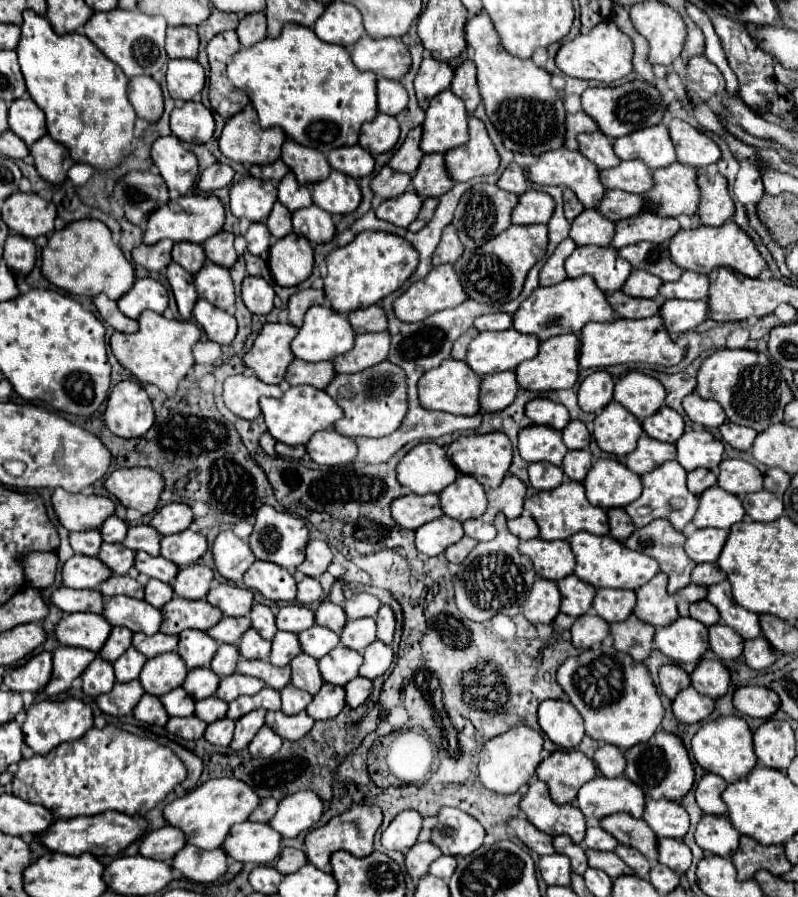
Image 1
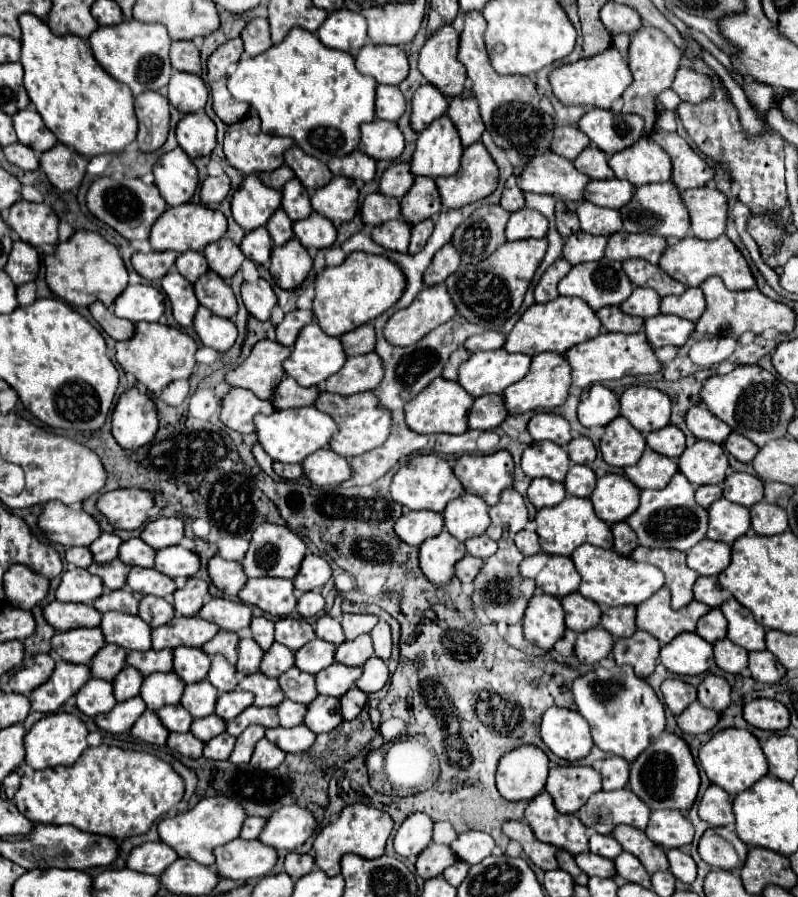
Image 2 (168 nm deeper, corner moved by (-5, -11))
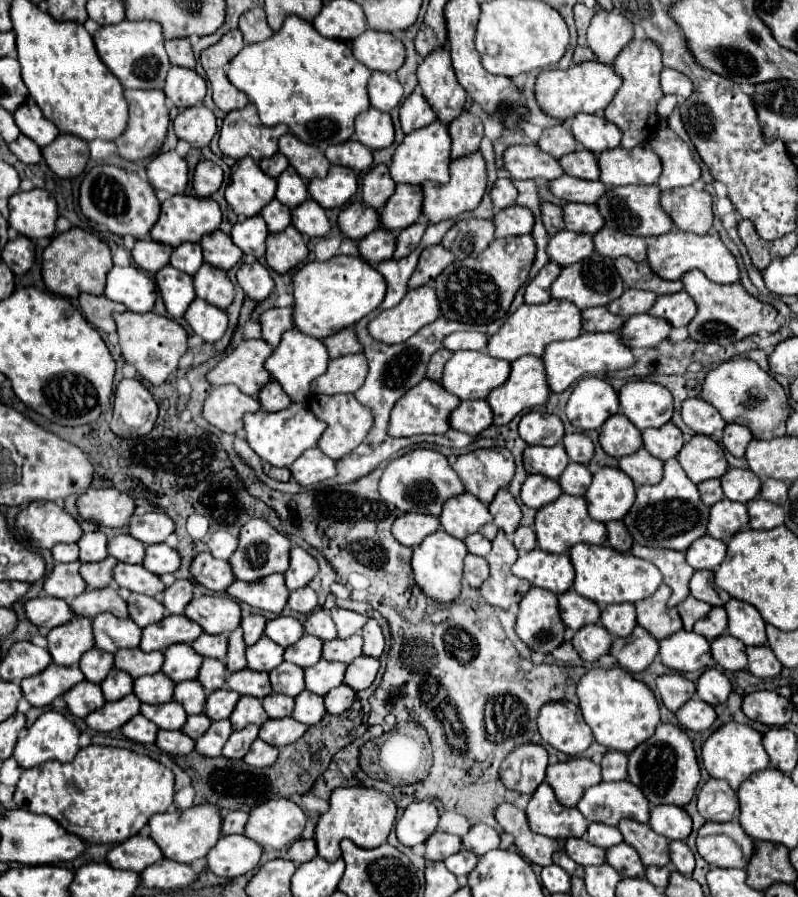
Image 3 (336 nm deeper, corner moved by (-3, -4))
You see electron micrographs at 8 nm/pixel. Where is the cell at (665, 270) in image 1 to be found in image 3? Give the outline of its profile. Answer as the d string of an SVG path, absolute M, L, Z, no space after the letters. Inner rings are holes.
M619 257L619 259L615 259L615 267L617 267L625 287L647 289L657 295L677 293L683 289L681 281L665 281L665 279L657 277L649 263L637 263L637 261L629 261L627 257Z

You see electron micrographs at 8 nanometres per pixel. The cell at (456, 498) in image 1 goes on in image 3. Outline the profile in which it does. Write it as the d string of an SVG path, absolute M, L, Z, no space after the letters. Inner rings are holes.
M461 493L461 497L453 497L445 503L439 519L449 535L465 539L467 535L477 533L493 517L483 501L479 501L471 493Z

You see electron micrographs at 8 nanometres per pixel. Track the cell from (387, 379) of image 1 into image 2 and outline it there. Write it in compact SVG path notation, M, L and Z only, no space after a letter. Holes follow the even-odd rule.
M321 392L317 396L315 406L317 406L317 410L329 414L339 426L339 432L329 442L329 448L339 456L345 456L345 458L359 456L367 450L383 444L383 440L387 440L387 436L389 436L391 414L387 410L383 410L381 406L377 406L373 392L363 392L363 394L355 394L355 396L333 396L329 392Z

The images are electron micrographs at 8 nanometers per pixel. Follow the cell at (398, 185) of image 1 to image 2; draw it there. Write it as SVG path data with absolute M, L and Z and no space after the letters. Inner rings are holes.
M379 192L365 196L361 206L361 220L365 226L379 226L387 220L399 218L399 202L391 200Z

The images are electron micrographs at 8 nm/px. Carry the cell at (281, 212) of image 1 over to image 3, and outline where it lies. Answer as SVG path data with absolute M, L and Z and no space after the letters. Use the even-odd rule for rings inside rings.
M273 199L269 205L265 205L265 209L261 209L261 217L265 219L271 233L279 233L291 225L291 209L287 205L279 203L277 199Z

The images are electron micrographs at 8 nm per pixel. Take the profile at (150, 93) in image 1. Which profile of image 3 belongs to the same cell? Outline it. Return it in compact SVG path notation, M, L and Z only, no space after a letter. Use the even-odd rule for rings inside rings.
M127 89L125 99L129 103L129 127L127 131L115 139L119 155L127 161L137 161L151 157L161 149L161 143L167 135L169 125L169 111L165 105L165 93L159 89Z

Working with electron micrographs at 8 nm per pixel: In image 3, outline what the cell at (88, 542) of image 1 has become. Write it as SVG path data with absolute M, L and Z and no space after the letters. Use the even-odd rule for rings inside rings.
M59 543L59 545L55 545L51 551L53 551L53 559L55 559L55 561L61 561L61 563L77 561L77 559L79 559L77 543Z

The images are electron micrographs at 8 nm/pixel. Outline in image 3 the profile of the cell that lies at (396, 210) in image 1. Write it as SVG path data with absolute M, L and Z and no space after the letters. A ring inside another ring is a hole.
M379 227L373 233L369 233L369 237L363 237L359 241L359 253L367 263L377 265L379 261L393 257L395 243L397 243L397 235L389 233L389 229Z

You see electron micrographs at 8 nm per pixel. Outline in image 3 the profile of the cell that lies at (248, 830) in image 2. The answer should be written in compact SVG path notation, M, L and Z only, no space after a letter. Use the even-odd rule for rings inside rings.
M231 811L225 815L225 821L223 821L223 833L243 833L245 831L245 825L247 825L247 819L249 815L245 811Z

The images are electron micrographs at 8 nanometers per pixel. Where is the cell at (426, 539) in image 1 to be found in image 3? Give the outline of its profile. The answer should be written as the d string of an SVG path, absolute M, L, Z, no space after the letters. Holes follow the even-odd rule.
M437 529L433 535L427 535L421 545L413 551L413 575L417 585L425 591L427 597L437 601L453 601L461 591L461 577L463 577L463 559L467 555L467 547L461 539L449 535L445 529Z

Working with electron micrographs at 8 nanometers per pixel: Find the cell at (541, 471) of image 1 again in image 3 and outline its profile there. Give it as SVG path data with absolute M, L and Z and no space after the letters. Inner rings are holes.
M527 475L525 483L521 487L521 499L531 509L549 505L559 495L561 495L561 485L557 481L549 481L549 477L541 477L541 475Z

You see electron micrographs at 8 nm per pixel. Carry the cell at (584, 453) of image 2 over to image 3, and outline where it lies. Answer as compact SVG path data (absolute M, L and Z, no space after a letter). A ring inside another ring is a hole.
M571 433L563 437L563 445L567 449L567 455L575 463L587 465L593 459L593 443L587 435L583 433Z

